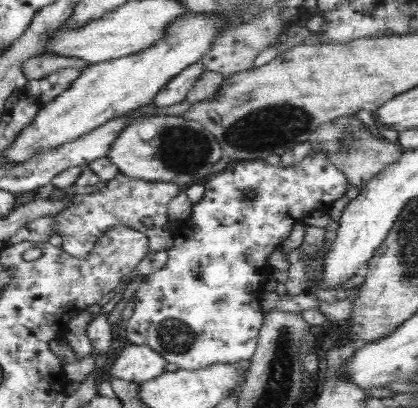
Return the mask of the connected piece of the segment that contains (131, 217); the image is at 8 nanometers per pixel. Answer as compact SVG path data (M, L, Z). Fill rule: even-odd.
M122 175L107 182L104 188L88 194L66 194L68 206L55 216L58 230L63 239L63 249L70 256L87 259L94 250L98 239L113 226L128 226L148 237L148 252L167 250L174 246L175 235L167 229L169 221L168 203L181 194L180 186L168 182L150 182ZM150 216L153 225L146 228L142 218Z

